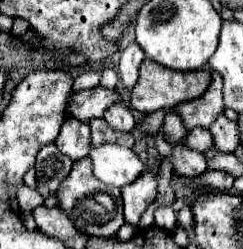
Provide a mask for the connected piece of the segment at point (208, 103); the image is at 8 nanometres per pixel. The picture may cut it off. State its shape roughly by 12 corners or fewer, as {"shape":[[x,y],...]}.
{"shape":[[213,80],[203,96],[173,112],[189,130],[209,128],[223,114],[223,80]]}

